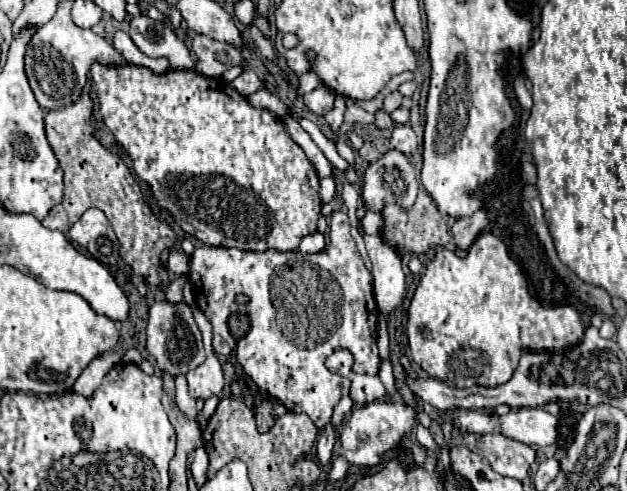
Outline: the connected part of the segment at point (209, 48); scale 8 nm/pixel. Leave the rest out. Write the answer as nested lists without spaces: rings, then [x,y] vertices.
[[[196,34],[192,38],[192,52],[196,56],[194,70],[206,78],[220,78],[226,70],[240,64],[238,48],[204,34]]]

